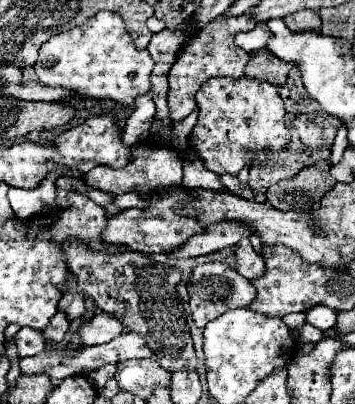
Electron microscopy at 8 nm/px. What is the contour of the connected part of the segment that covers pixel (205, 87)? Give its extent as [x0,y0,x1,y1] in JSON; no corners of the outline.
[194,78,286,174]

